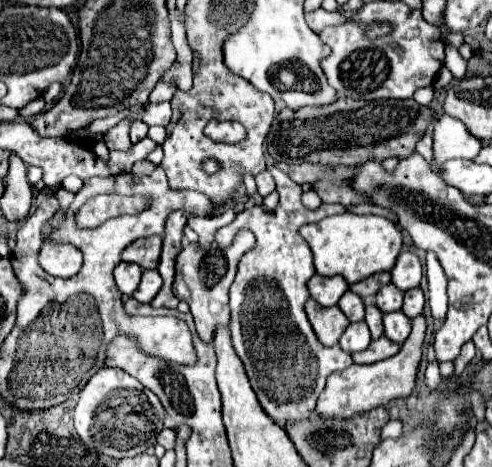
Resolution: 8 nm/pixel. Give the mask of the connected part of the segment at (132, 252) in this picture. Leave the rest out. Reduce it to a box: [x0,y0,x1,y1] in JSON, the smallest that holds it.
[123,236,161,270]

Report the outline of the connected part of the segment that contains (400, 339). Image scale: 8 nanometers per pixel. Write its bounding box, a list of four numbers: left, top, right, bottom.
[383,310,411,344]

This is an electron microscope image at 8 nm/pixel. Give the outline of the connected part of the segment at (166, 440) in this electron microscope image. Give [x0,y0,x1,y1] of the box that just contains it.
[157,428,177,450]

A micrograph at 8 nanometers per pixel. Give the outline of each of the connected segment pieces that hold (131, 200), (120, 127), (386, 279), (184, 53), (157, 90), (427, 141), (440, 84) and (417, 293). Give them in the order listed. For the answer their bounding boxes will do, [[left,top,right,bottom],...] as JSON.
[[77,194,151,228],[105,118,131,150],[351,272,391,298],[169,16,193,90],[149,82,175,104],[417,126,433,162],[433,66,453,92],[403,288,423,318]]

